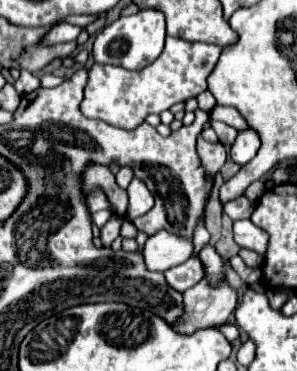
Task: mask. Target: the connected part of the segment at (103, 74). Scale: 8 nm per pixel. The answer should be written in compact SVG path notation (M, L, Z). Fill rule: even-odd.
M167 38L161 56L143 70L131 72L117 66L93 64L89 68L89 80L85 86L85 100L81 112L87 118L99 118L119 128L137 128L149 114L161 114L177 102L187 102L207 90L207 76L215 68L221 54L221 46L179 42L179 38Z

